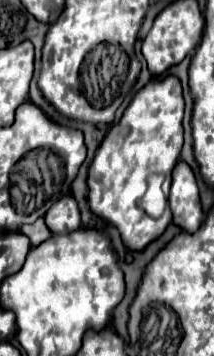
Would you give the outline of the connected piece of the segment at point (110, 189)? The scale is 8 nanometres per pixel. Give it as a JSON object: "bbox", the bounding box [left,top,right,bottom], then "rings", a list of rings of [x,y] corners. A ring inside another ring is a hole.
{"bbox":[90,74,184,250],"rings":[[[172,74],[150,80],[124,110],[120,122],[108,130],[90,164],[90,210],[114,224],[122,236],[124,246],[130,250],[144,250],[150,242],[160,238],[172,222],[172,212],[164,212],[160,218],[152,218],[136,204],[136,200],[146,192],[148,174],[166,174],[166,188],[170,188],[170,174],[178,164],[182,150],[182,116],[184,98],[180,80]]]}

